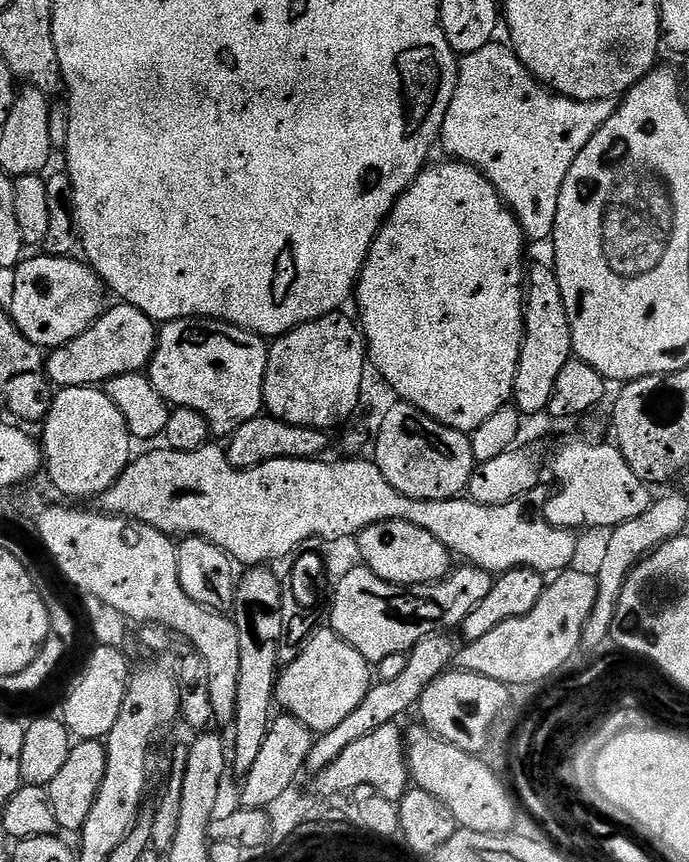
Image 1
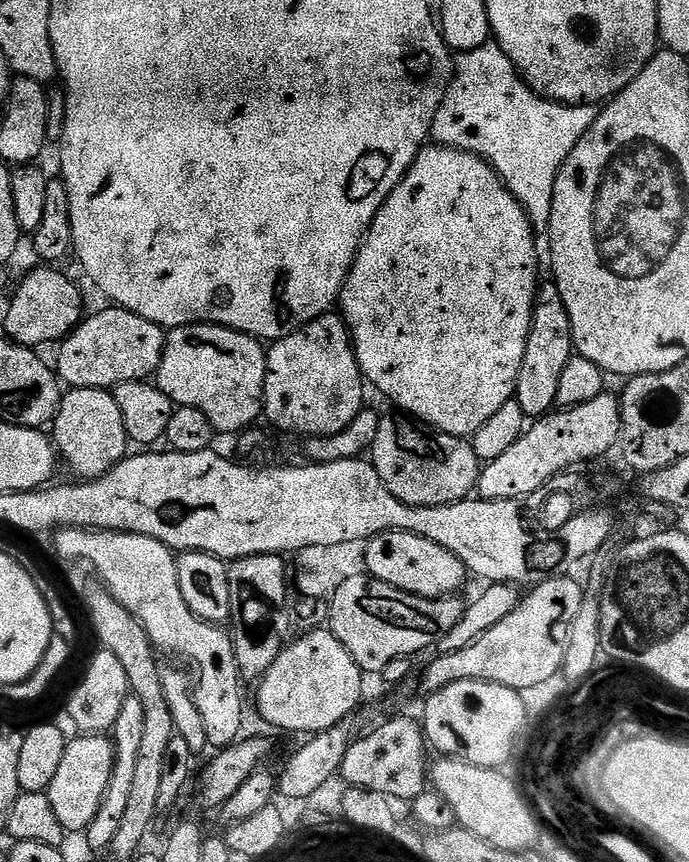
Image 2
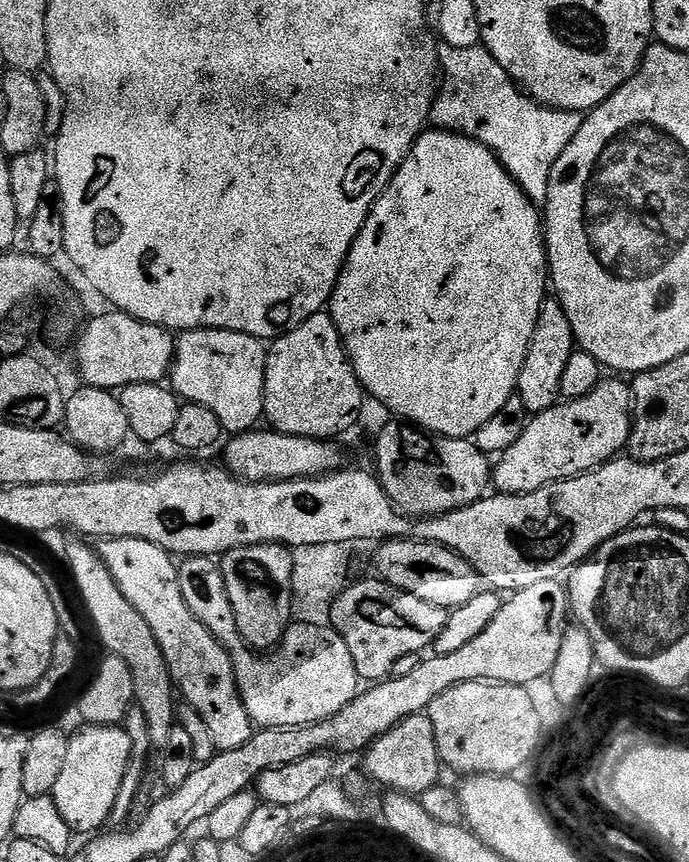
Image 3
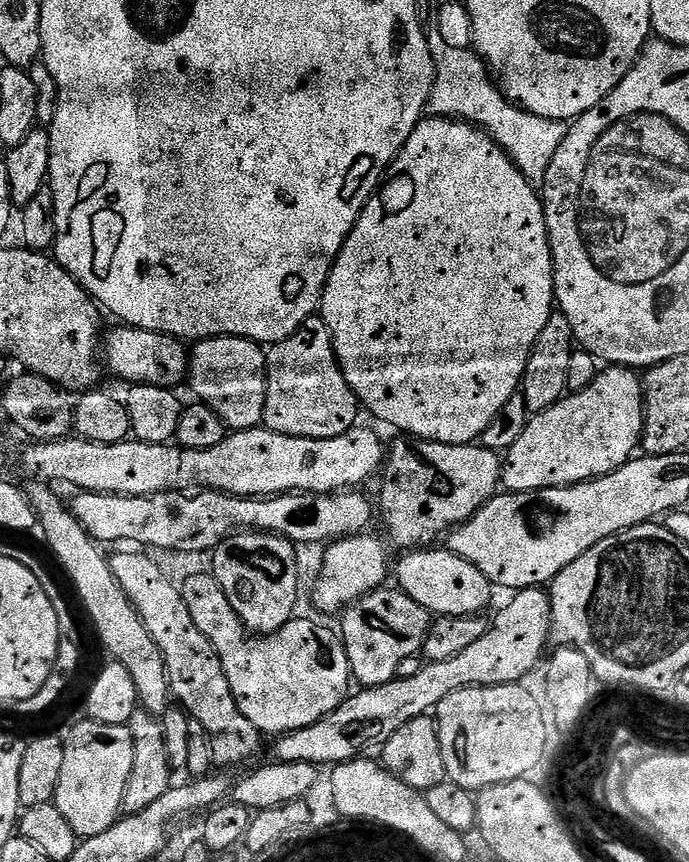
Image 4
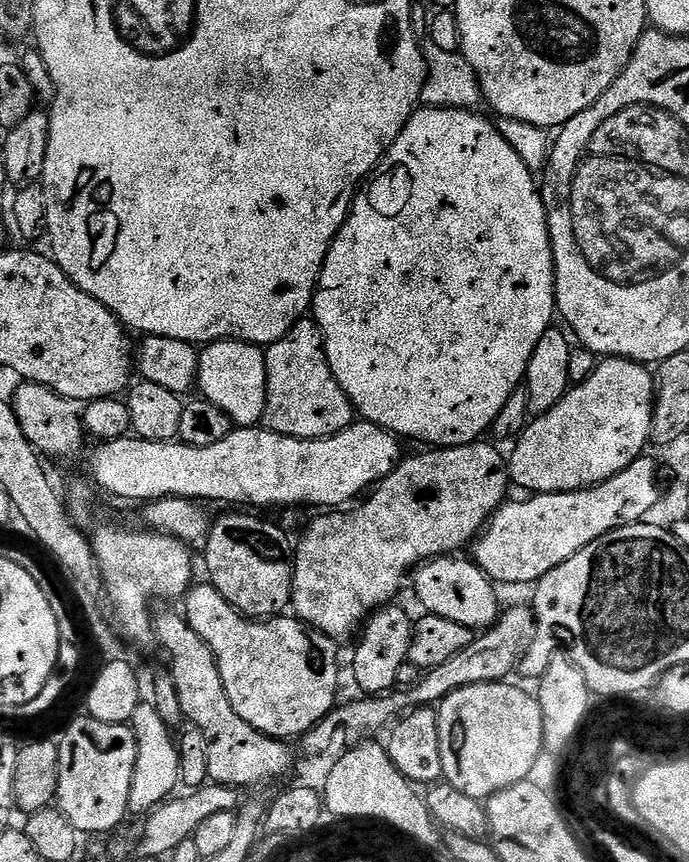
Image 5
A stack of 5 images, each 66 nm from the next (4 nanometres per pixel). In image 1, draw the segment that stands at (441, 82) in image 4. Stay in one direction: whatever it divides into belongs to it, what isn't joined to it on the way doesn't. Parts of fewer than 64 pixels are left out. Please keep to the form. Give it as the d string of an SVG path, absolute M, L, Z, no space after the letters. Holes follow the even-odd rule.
M493 42L482 46L482 50L474 50L473 52L465 52L459 57L458 63L458 82L454 90L454 98L450 98L450 110L446 110L446 118L442 122L442 130L440 131L439 147L445 148L449 152L453 161L461 164L471 164L473 168L480 169L484 177L487 178L492 185L498 190L500 199L508 205L508 208L516 216L516 221L524 228L525 237L529 241L544 240L551 241L552 231L554 230L554 218L558 218L558 197L562 195L562 182L566 182L566 174L570 174L570 166L574 166L574 158L578 158L578 154L582 154L582 146L586 146L586 142L590 142L590 138L594 138L594 134L598 134L598 130L606 122L606 118L610 118L616 109L616 100L571 100L565 96L558 96L551 88L544 87L535 76L531 76L526 70L526 66L518 59L516 53L512 51L507 43L499 44Z

